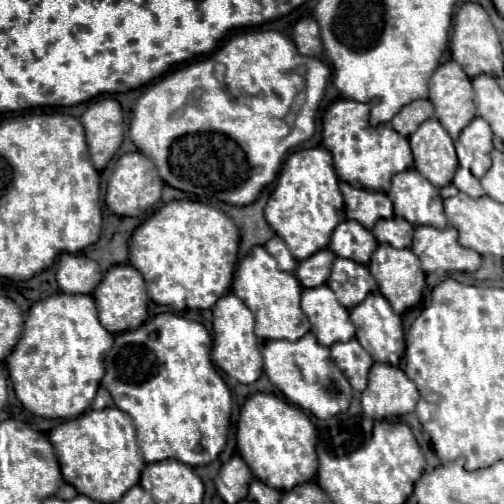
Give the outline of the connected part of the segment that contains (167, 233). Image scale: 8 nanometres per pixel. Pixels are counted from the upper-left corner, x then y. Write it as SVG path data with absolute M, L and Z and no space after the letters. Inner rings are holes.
M190 199L170 201L134 231L130 239L130 265L142 273L146 291L154 303L170 305L178 311L210 309L224 293L228 293L238 261L238 241L238 227L220 209Z

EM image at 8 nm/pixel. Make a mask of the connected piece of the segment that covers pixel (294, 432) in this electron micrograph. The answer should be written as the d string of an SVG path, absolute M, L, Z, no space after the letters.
M254 393L246 399L238 419L236 443L254 477L274 489L288 491L316 477L316 427L302 409L274 393Z

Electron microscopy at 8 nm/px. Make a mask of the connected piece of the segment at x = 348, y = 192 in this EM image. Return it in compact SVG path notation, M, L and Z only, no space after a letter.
M340 181L340 191L344 195L346 219L354 219L366 225L366 229L372 229L378 219L390 219L394 215L392 201L386 193L358 189L346 181Z

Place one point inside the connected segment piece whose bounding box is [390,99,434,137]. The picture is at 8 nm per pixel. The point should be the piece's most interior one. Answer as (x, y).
(407, 120)

